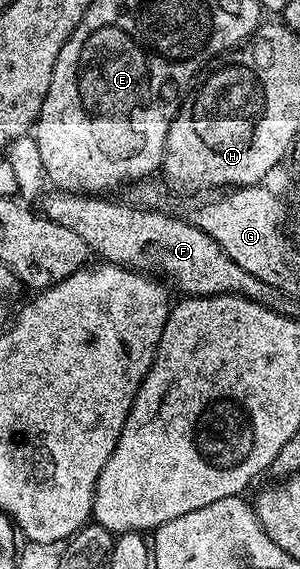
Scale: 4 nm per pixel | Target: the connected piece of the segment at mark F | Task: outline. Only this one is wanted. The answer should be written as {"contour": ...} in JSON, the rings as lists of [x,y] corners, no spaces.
{"contour":[[[52,189],[47,192],[42,204],[48,219],[76,231],[91,252],[99,254],[102,256],[99,258],[109,264],[137,271],[160,271],[187,296],[211,297],[214,294],[238,293],[269,308],[277,308],[281,304],[283,290],[243,271],[222,251],[216,240],[191,220],[174,217],[163,210],[140,209],[124,201],[116,203],[108,200],[112,199]]]}

